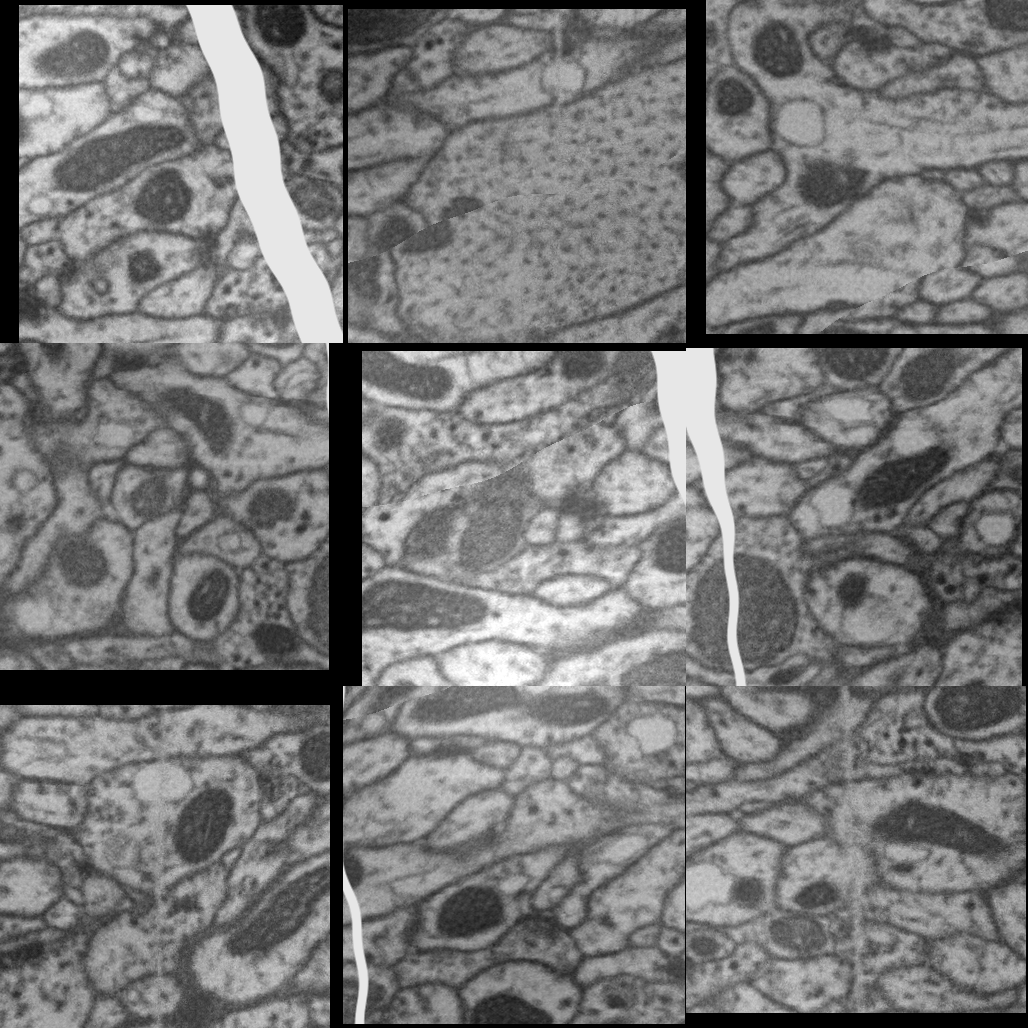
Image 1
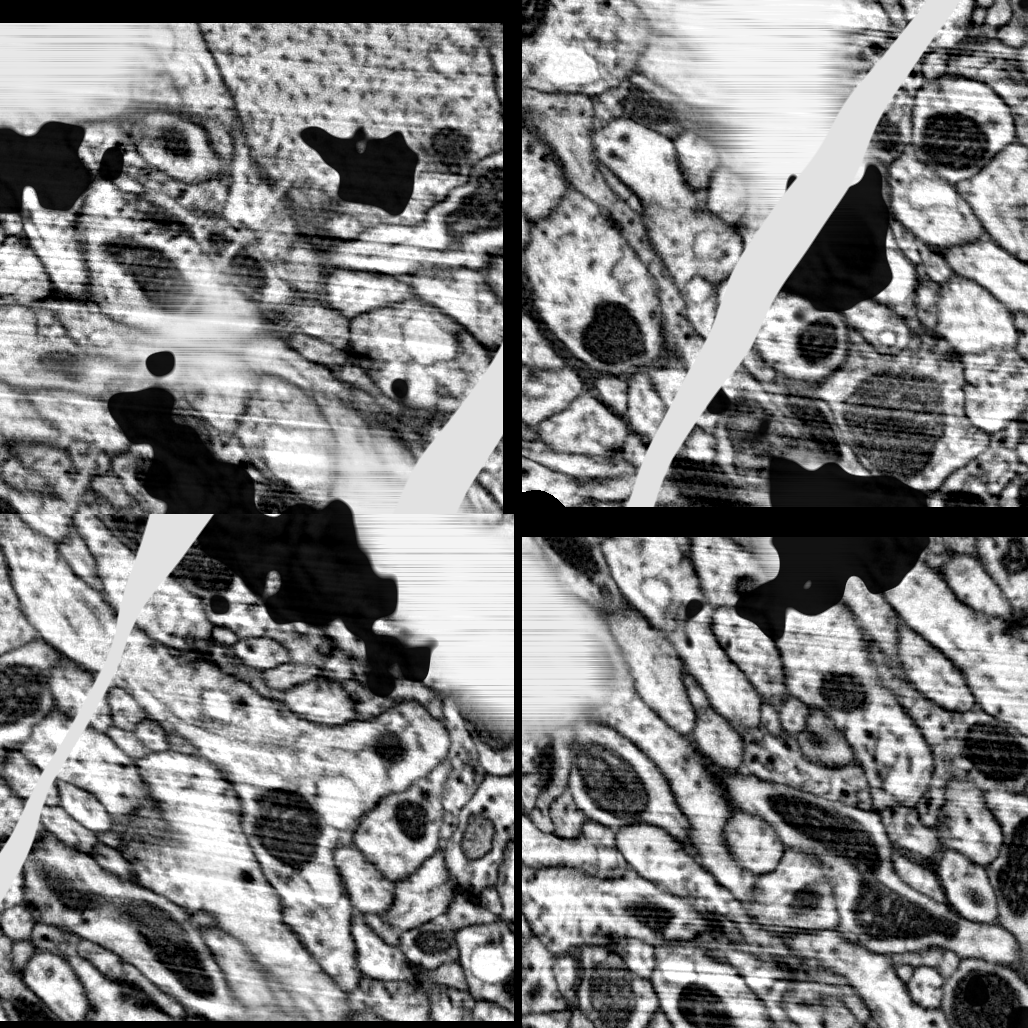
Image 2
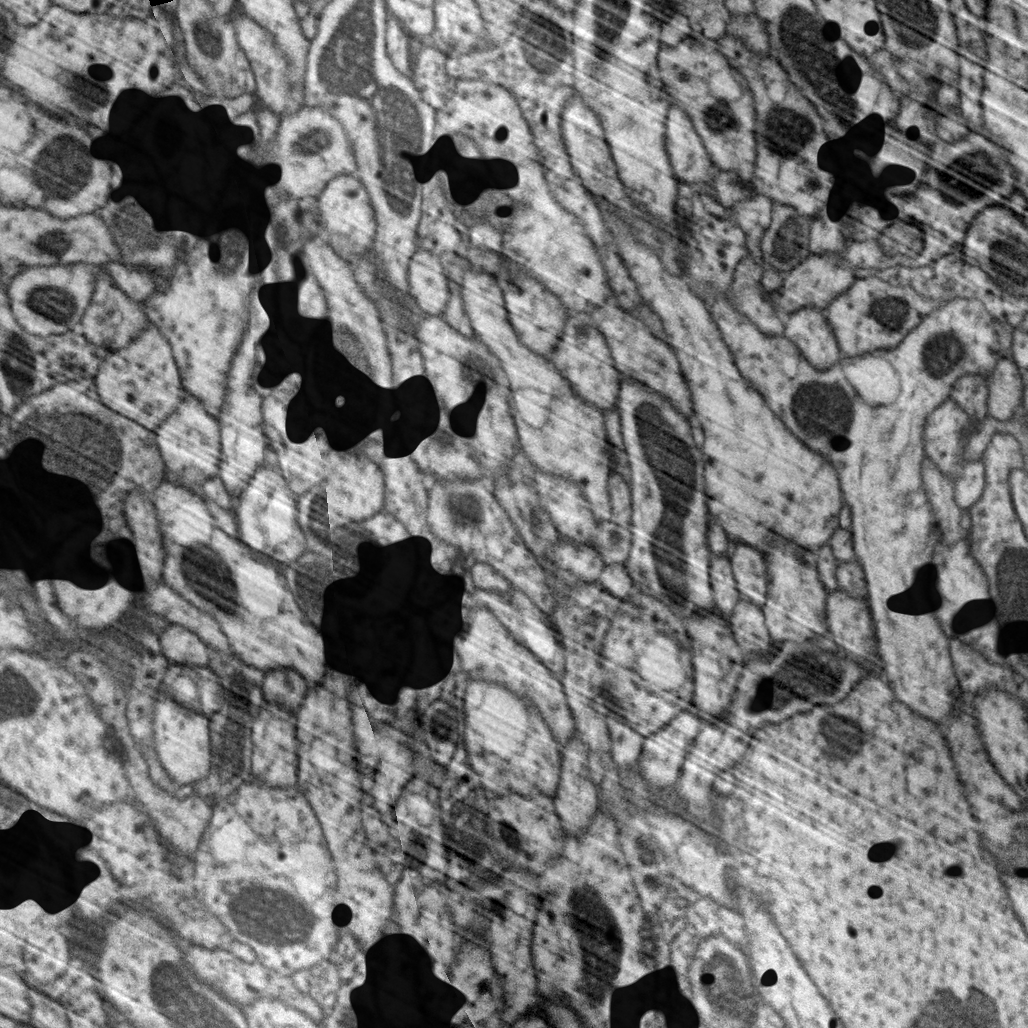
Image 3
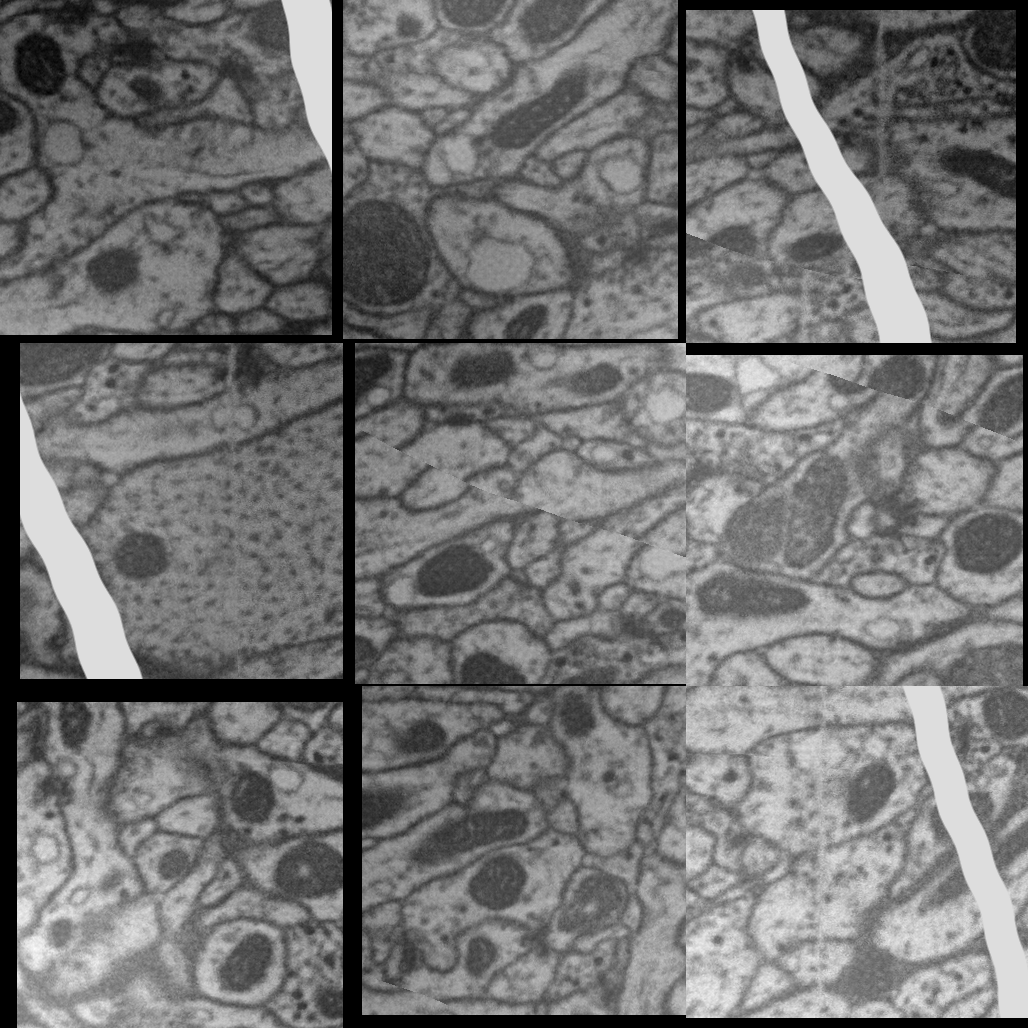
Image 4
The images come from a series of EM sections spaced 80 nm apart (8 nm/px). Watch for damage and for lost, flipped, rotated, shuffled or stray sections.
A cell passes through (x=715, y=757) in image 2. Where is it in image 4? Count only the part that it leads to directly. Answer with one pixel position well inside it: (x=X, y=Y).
(x=877, y=584)

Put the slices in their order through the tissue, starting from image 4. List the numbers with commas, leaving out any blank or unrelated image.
4, 1, 3, 2

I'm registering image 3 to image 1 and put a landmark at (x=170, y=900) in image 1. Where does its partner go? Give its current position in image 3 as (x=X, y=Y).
(x=194, y=896)

